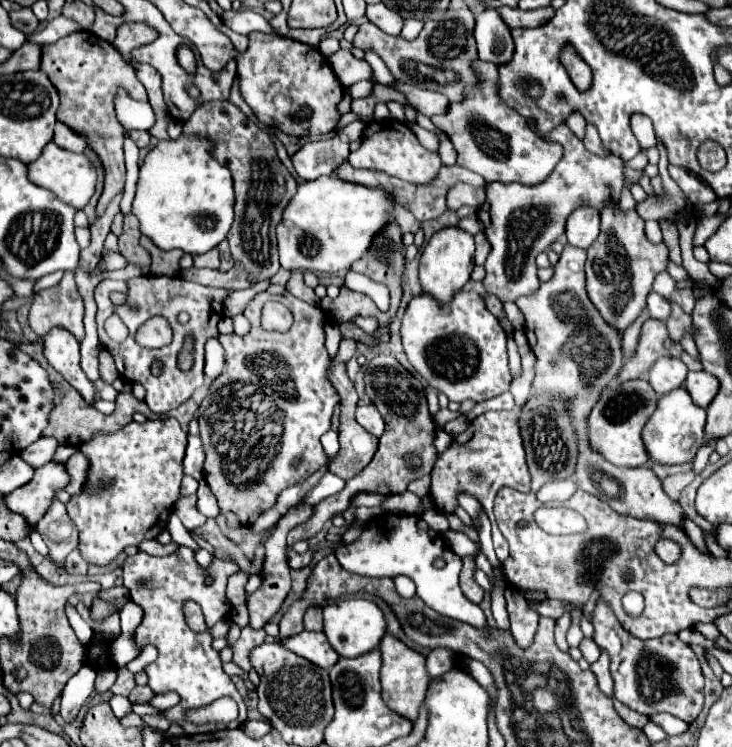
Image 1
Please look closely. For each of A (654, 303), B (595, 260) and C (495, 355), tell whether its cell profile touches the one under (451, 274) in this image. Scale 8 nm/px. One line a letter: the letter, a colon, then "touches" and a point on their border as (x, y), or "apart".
A: apart
B: apart
C: touches (437, 301)

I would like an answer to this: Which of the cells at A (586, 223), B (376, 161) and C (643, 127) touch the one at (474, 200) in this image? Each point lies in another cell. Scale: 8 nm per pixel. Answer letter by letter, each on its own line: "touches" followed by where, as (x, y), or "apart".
A: apart
B: apart
C: apart

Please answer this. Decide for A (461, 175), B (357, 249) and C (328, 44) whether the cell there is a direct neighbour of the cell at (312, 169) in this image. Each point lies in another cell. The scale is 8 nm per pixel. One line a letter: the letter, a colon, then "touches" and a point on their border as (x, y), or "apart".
A: touches (339, 166)
B: touches (318, 178)
C: apart

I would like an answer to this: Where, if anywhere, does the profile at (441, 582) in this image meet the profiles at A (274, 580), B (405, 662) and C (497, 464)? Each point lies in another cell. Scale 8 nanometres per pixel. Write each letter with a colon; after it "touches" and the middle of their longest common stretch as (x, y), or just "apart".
A: apart
B: apart
C: apart

